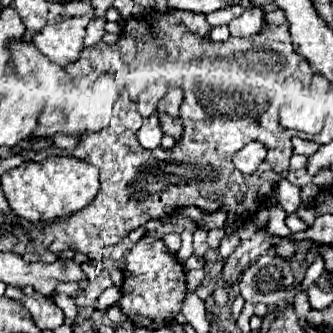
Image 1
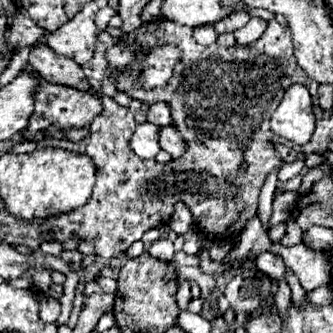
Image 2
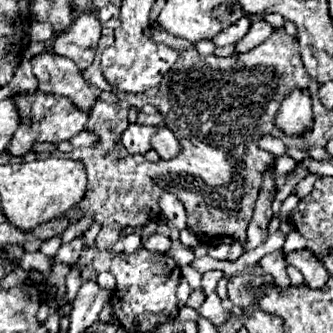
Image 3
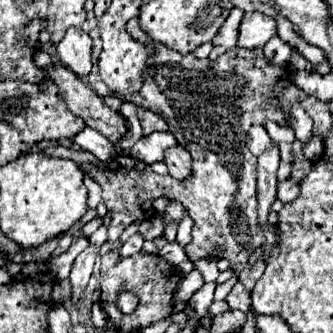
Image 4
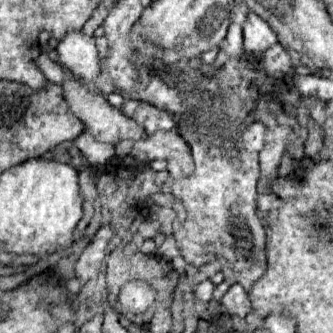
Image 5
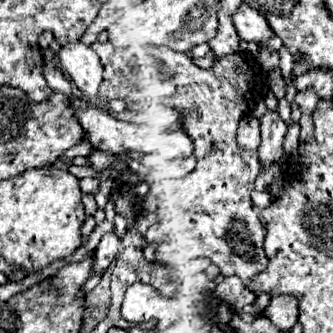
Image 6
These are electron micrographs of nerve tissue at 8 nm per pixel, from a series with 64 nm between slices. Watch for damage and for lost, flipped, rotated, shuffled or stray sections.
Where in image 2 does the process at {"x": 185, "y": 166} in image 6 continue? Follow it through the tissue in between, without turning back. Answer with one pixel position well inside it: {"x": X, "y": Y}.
{"x": 172, "y": 142}

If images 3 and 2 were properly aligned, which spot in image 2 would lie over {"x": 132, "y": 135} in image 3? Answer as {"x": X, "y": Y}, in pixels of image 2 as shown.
{"x": 141, "y": 138}

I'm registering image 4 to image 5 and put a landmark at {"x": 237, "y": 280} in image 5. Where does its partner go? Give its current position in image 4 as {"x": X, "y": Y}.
{"x": 239, "y": 279}

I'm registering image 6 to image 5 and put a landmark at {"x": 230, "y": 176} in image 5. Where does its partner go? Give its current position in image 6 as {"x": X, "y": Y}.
{"x": 229, "y": 172}

